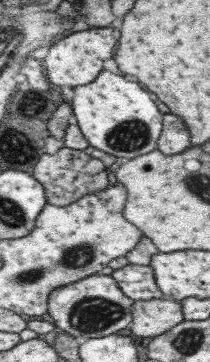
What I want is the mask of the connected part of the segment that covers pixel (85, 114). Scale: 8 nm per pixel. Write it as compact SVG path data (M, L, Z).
M103 69L93 81L72 90L72 115L88 145L125 161L156 149L162 129L162 114L139 83Z

